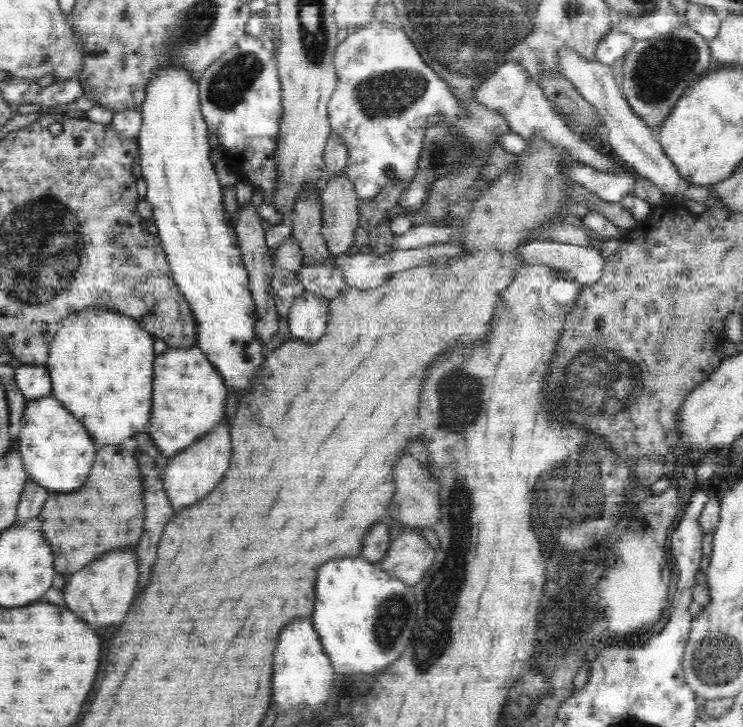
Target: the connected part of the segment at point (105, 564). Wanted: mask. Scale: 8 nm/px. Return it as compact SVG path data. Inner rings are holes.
M112 550L97 558L86 568L72 574L70 582L63 589L65 606L78 618L95 626L120 624L131 611L136 592L138 592L138 558L134 550Z

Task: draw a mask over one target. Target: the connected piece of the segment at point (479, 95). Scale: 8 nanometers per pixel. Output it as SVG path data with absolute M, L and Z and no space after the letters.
M509 59L508 62L498 66L494 74L486 76L473 88L472 97L480 105L484 105L484 108L500 113L500 116L508 121L510 130L525 139L530 138L532 134L542 134L547 142L556 142L556 146L564 146L564 150L572 150L572 154L576 154L576 158L580 158L582 164L588 164L596 171L613 172L626 168L616 157L610 157L608 153L598 151L596 147L592 146L592 143L584 142L584 138L580 138L576 132L566 128L564 117L560 117L556 113L556 109L548 101L540 84L532 80L531 75L518 62L512 62Z

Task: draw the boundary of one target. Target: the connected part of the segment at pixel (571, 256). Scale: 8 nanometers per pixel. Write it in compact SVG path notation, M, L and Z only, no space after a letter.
M550 240L528 242L520 246L520 254L524 254L524 262L530 266L544 265L560 269L564 277L574 279L580 286L600 279L605 264L602 253L593 247Z

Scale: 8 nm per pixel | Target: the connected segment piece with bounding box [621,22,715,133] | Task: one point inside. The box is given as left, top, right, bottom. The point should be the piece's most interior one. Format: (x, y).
(656, 72)

